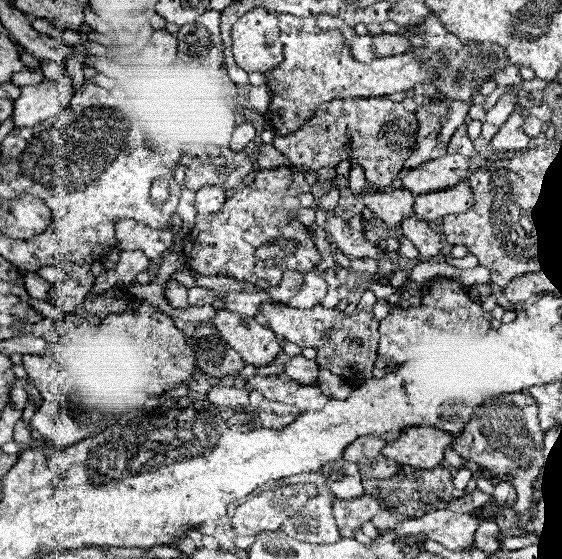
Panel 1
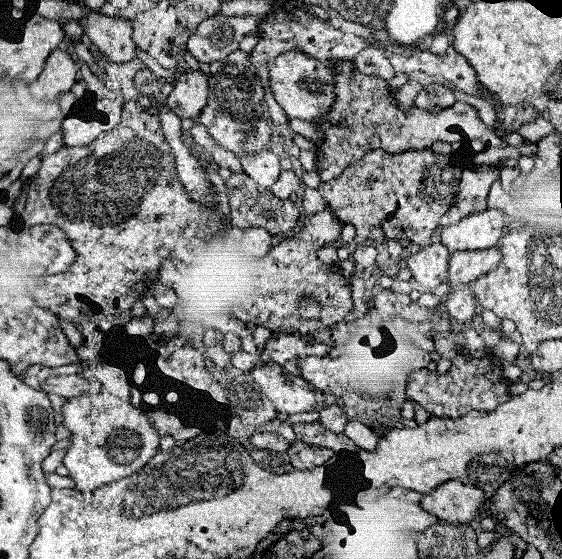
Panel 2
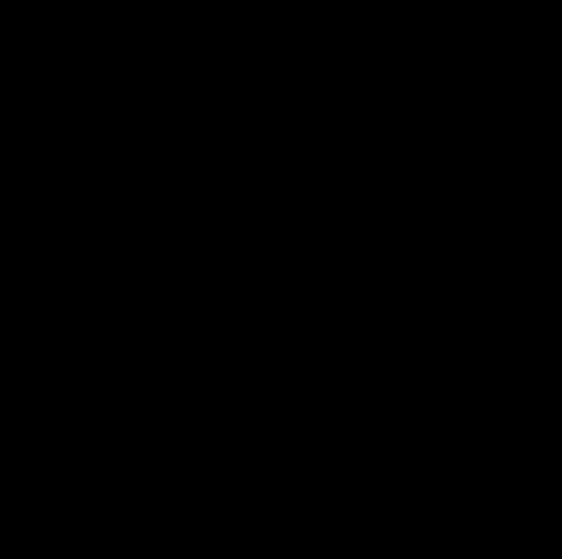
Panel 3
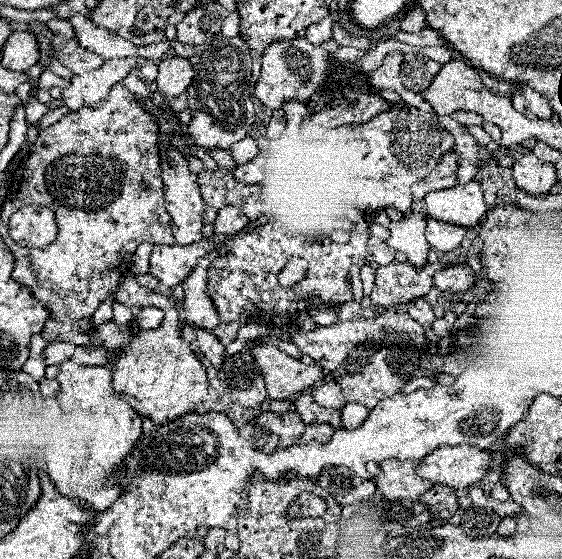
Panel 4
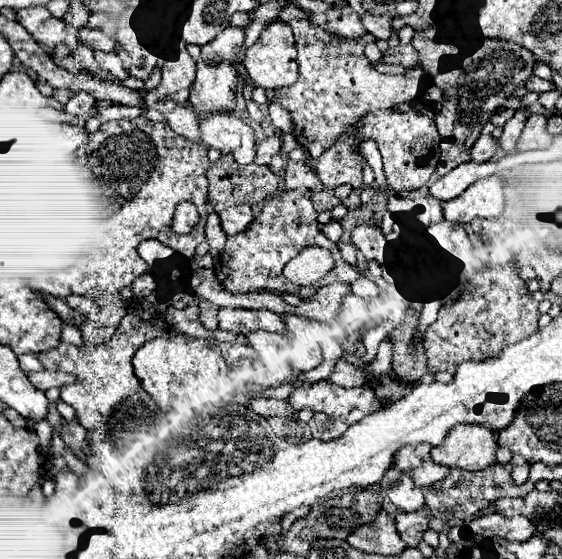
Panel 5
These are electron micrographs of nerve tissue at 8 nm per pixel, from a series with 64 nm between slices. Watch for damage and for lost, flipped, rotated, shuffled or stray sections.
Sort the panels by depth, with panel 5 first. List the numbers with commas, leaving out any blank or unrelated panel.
5, 1, 2, 4

